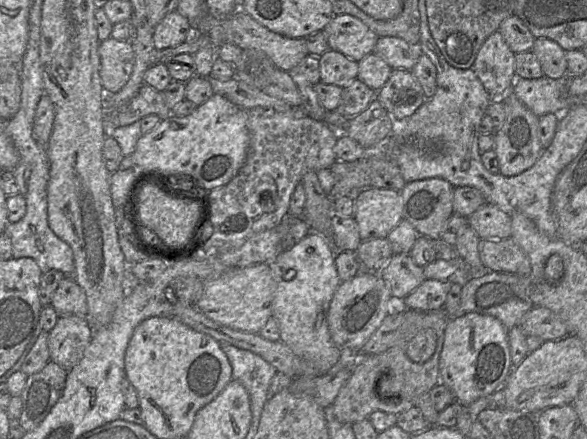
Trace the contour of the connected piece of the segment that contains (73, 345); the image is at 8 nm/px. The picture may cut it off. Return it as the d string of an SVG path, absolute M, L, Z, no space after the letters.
M59 316L48 334L49 360L69 371L82 359L92 335L92 328L85 317Z

